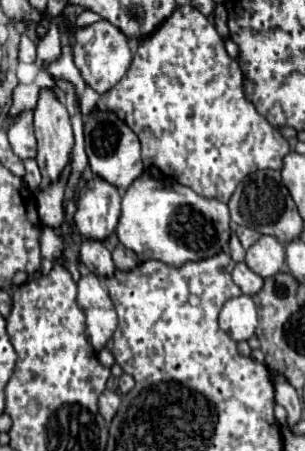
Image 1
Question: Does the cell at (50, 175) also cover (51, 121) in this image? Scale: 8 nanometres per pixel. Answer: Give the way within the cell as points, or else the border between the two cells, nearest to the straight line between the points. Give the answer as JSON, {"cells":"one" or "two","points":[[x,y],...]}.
{"cells":"one","points":[[54,149]]}

